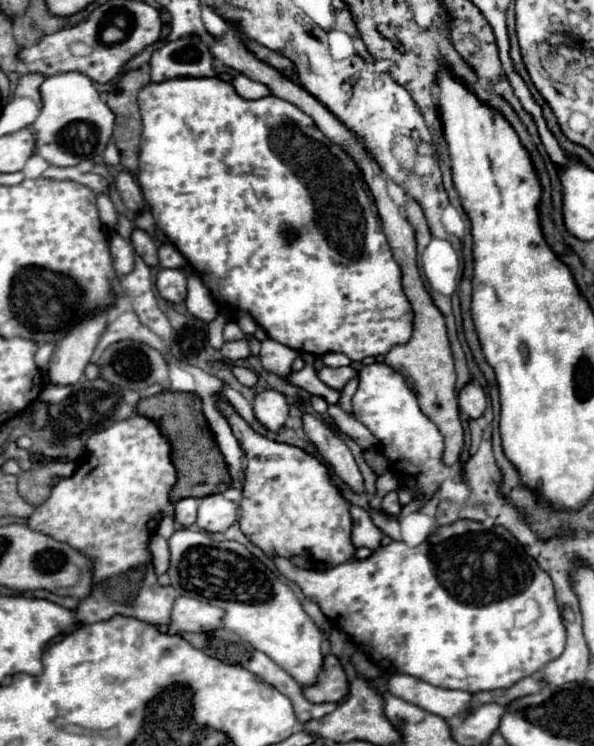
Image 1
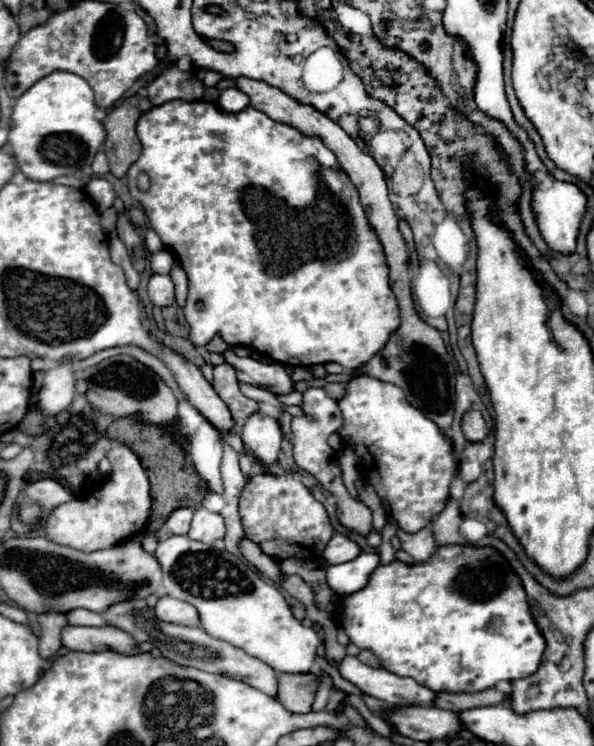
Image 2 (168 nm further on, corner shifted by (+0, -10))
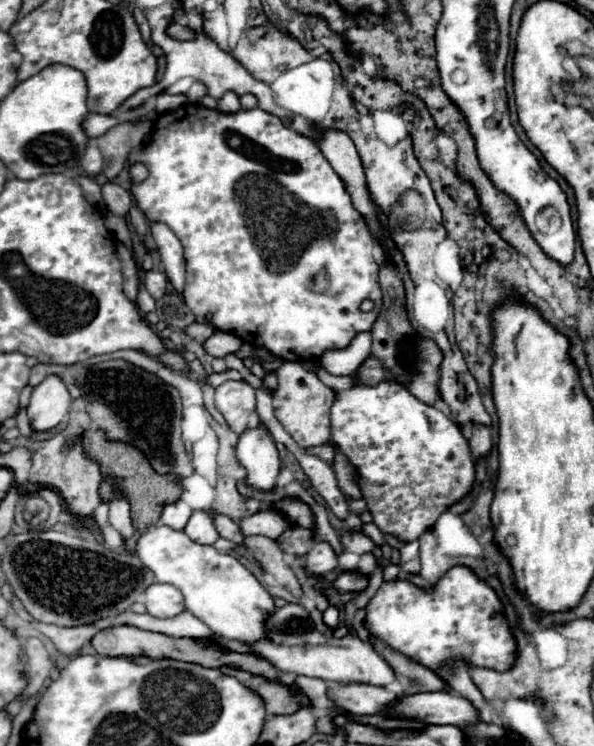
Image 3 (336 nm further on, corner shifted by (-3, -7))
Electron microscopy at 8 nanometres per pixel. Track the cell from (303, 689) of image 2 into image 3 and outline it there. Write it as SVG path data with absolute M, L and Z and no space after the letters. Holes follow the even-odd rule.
M221 668L221 672L237 678L243 686L257 692L261 700L265 702L267 714L293 714L301 708L303 694L293 686L271 684L269 680L263 680L261 676L251 676L249 672L239 672L237 668Z

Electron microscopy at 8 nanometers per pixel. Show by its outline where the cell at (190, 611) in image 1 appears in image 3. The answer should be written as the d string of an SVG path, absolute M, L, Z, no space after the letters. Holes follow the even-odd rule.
M151 584L145 590L145 608L151 616L173 618L183 612L183 594L171 584Z

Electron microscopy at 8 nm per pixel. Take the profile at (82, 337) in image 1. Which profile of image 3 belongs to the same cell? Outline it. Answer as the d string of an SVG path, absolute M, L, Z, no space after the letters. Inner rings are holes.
M47 376L39 386L35 386L27 416L31 422L31 428L37 432L45 432L61 424L69 412L71 396L67 392L67 386L57 376Z

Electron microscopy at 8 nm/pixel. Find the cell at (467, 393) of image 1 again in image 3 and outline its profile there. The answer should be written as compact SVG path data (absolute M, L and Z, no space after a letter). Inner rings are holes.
M473 426L471 438L469 438L469 446L471 446L471 452L473 452L475 460L485 458L491 452L491 446L493 446L489 428L487 426Z

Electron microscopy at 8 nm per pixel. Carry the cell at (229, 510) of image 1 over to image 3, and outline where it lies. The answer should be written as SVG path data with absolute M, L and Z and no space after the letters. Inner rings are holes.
M193 512L183 532L197 544L213 544L219 538L219 534L215 532L213 520L207 512Z

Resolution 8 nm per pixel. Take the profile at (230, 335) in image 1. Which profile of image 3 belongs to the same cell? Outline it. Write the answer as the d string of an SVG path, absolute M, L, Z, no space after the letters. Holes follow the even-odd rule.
M199 322L189 324L187 328L183 328L183 332L185 332L187 336L191 336L193 340L197 340L197 342L203 342L203 340L207 340L207 338L213 334L211 326L207 326L207 324L199 324Z

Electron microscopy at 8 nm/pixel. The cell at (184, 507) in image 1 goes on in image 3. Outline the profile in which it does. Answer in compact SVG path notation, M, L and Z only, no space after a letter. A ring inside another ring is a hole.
M177 500L177 502L167 504L163 508L159 522L165 524L165 526L171 526L175 530L183 530L185 524L187 524L187 520L191 518L191 514L193 514L193 510L183 500Z

